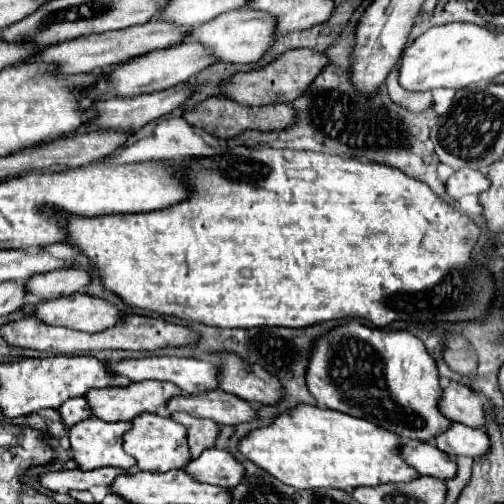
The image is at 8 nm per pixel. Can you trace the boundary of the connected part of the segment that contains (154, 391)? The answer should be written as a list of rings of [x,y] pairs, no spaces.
[[[143,380],[143,382],[133,382],[129,386],[123,388],[99,388],[99,390],[91,390],[87,394],[87,402],[93,410],[93,414],[105,422],[115,422],[115,420],[125,420],[131,422],[133,418],[141,416],[143,412],[151,412],[151,414],[165,414],[163,408],[167,406],[167,402],[175,396],[189,396],[187,392],[183,392],[181,388],[173,386],[171,382],[157,382],[157,380]]]

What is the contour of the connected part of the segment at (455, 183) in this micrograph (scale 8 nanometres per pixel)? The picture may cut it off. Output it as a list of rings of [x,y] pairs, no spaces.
[[[461,168],[447,180],[447,192],[455,200],[459,200],[461,196],[467,196],[467,194],[481,194],[489,186],[491,186],[489,178],[471,168]]]

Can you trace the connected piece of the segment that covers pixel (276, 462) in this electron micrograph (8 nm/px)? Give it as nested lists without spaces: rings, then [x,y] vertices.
[[[301,404],[291,412],[283,412],[273,420],[271,426],[257,428],[249,432],[241,442],[239,450],[241,454],[255,462],[259,468],[267,470],[273,478],[279,482],[293,486],[297,490],[317,490],[317,488],[337,488],[351,492],[359,486],[379,486],[379,484],[403,484],[411,482],[413,478],[419,478],[415,470],[403,460],[401,456],[401,438],[373,422],[367,422],[363,418],[355,418],[343,412],[335,412],[329,408],[319,408],[319,406],[307,406]]]

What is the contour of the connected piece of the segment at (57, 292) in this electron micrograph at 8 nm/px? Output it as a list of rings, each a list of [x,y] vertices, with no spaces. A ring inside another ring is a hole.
[[[69,268],[55,270],[47,274],[37,274],[25,282],[29,294],[37,294],[43,298],[61,298],[75,292],[85,292],[91,284],[91,272],[85,268]]]

